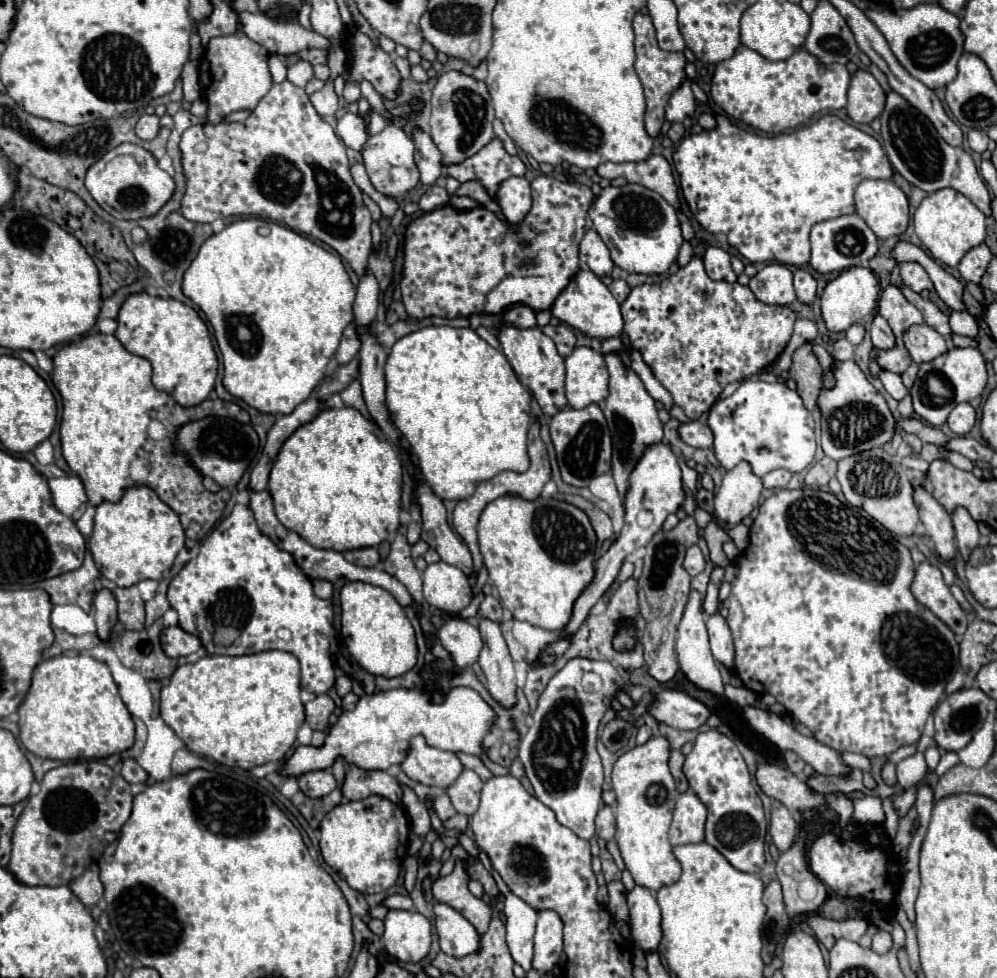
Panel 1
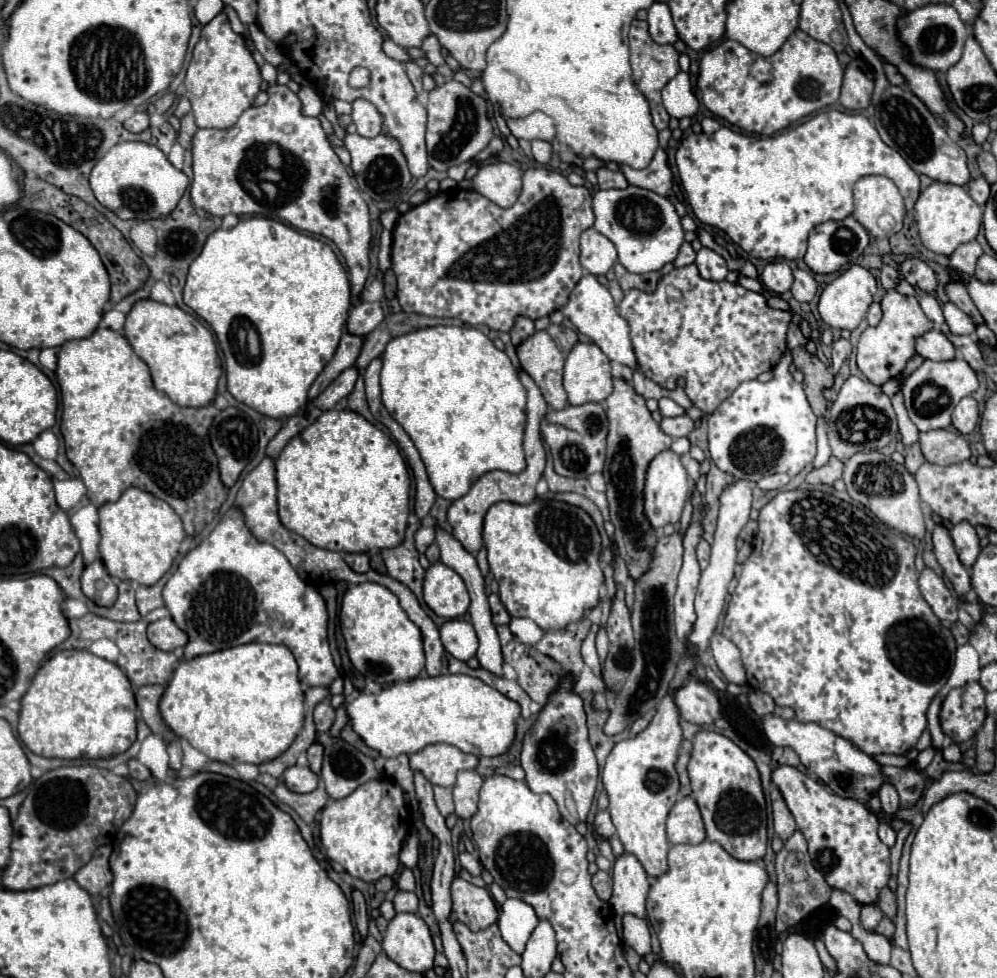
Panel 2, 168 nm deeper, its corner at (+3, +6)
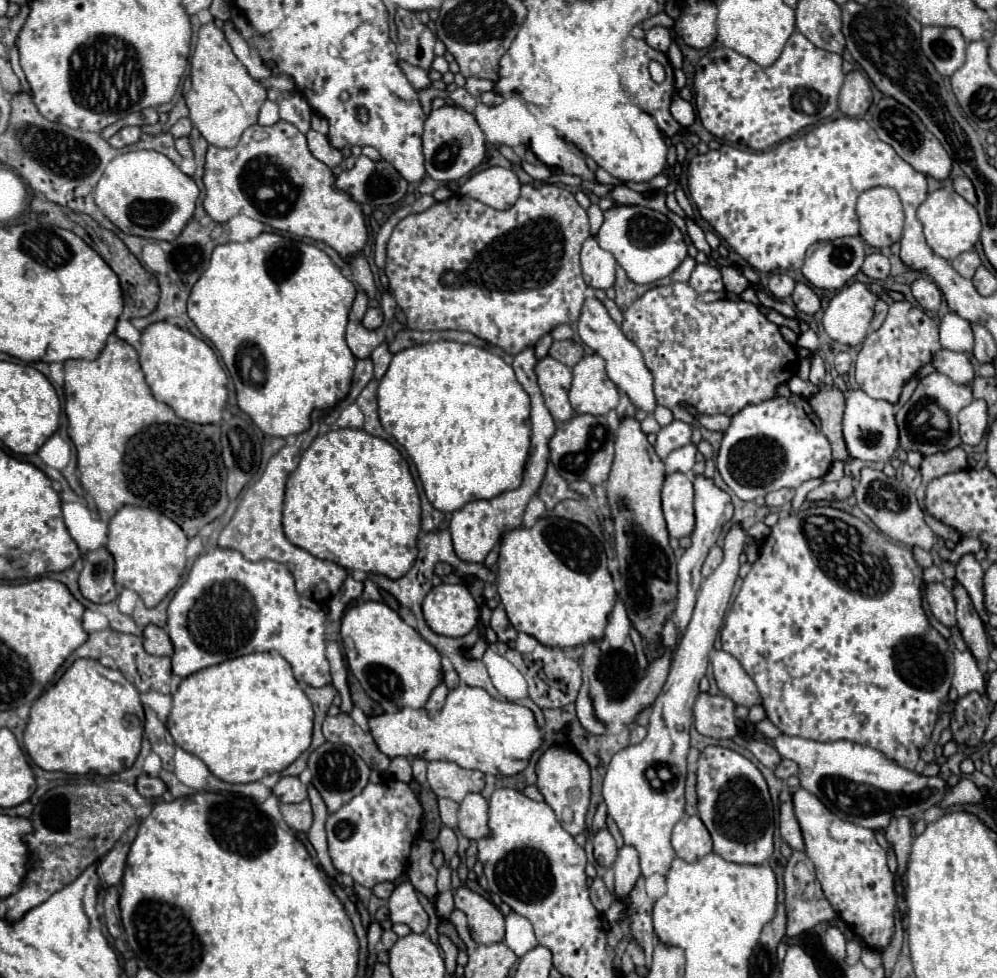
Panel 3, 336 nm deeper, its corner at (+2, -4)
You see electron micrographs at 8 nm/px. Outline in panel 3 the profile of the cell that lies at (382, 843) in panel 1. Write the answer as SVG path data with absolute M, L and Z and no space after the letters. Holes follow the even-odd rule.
M385 778L379 784L369 782L349 804L327 816L325 830L335 870L367 888L387 880L393 882L405 870L421 816L423 806L409 784L395 782L395 778Z

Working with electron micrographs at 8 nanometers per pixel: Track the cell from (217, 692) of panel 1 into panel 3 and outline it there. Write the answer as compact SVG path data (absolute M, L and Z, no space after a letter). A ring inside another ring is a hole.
M253 652L183 678L173 694L167 730L179 748L201 758L219 780L247 784L285 770L309 748L313 736L313 706L283 656L275 652Z

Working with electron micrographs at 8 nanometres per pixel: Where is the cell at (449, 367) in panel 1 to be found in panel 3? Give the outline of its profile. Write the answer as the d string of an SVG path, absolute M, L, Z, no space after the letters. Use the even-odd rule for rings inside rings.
M453 340L405 348L393 356L385 376L379 380L377 404L381 426L413 458L425 494L437 510L455 512L473 500L491 500L507 490L519 488L531 446L531 400L517 382L513 368L501 356Z

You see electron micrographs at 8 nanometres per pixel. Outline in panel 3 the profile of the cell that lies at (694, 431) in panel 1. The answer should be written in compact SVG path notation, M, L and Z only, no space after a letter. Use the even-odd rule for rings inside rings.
M673 420L671 424L667 424L659 430L657 442L655 442L655 452L659 454L661 460L665 460L673 450L677 450L689 442L691 442L691 426L681 420Z

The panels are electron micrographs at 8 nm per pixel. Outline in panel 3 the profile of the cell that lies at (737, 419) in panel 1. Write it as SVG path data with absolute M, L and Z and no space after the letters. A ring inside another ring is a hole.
M803 396L773 398L745 406L731 420L717 454L717 470L725 484L745 502L779 488L799 488L811 478L821 478L833 464L831 446L821 432L819 418Z

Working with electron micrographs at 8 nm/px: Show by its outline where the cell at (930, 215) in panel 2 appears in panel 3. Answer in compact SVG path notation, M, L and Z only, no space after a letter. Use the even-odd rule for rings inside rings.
M939 188L927 196L927 200L917 208L917 218L923 224L923 232L927 238L927 244L935 254L939 254L945 260L957 258L961 252L973 250L973 246L979 240L981 234L981 222L979 214L973 204L969 204L963 196L955 194L953 190Z

